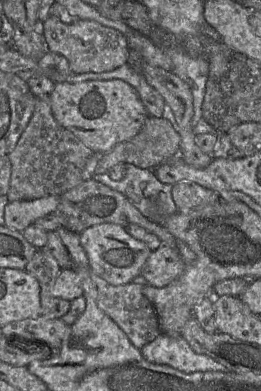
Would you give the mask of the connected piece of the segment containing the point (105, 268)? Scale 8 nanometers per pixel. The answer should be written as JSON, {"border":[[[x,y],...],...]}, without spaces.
{"border":[[[102,223],[87,228],[80,233],[80,244],[88,257],[91,272],[114,286],[130,283],[140,275],[152,252],[146,243],[135,239],[125,227],[114,223]]]}

